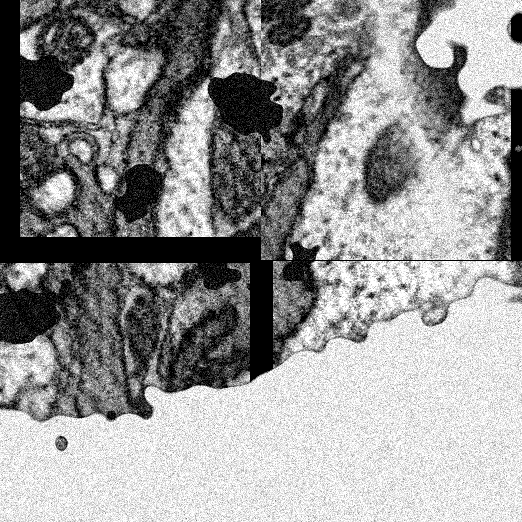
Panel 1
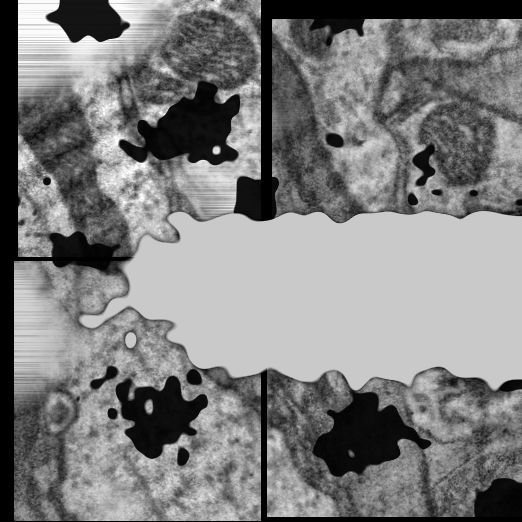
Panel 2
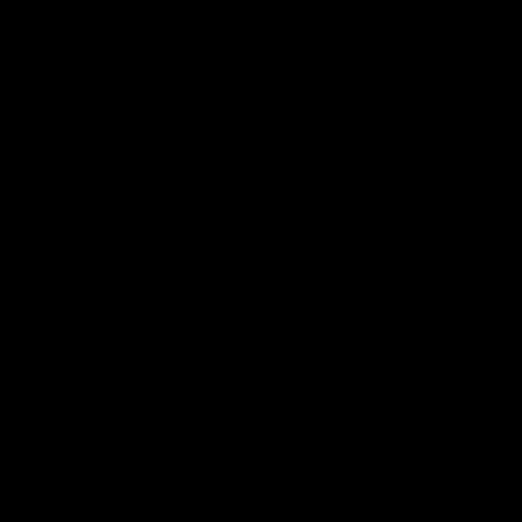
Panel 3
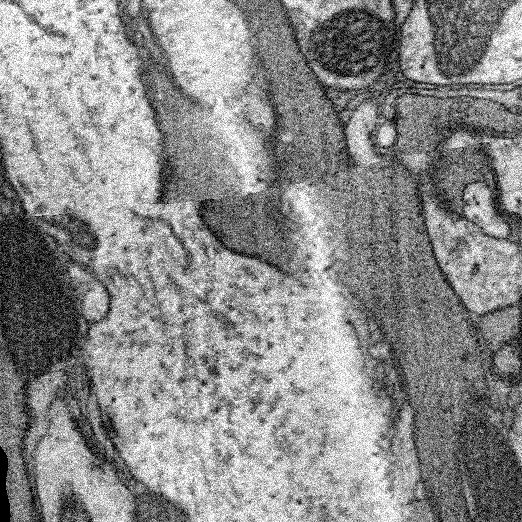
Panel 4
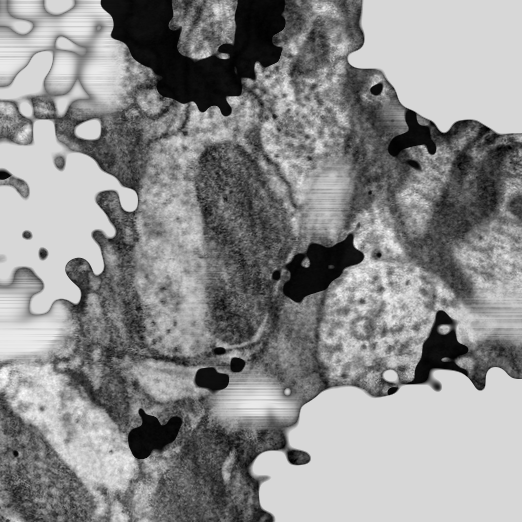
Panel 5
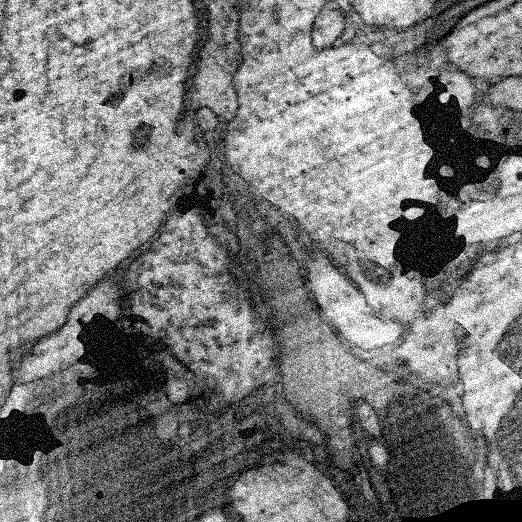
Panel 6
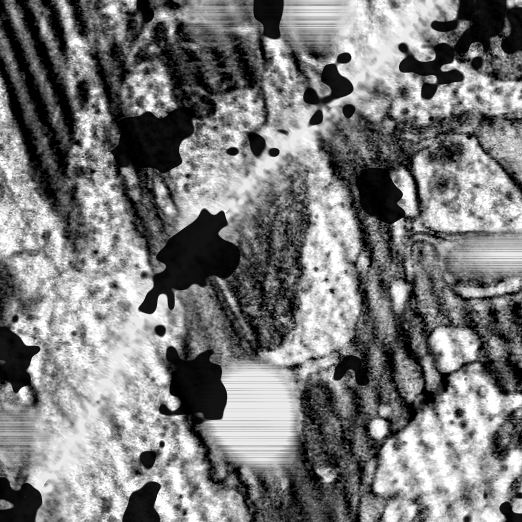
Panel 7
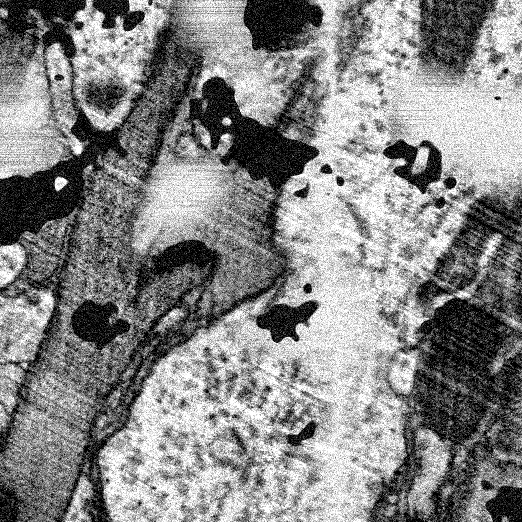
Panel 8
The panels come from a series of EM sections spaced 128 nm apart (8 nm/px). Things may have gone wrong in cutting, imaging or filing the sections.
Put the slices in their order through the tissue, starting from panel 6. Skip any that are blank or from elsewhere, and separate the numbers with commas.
6, 5, 7, 1, 2, 8, 4

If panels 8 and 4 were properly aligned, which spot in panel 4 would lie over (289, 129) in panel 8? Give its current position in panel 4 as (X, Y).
(172, 100)

